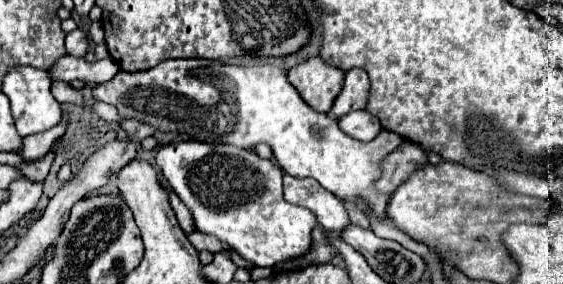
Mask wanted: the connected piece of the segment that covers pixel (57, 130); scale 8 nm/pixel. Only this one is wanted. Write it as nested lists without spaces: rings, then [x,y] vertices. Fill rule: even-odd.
[[[65,118],[65,120],[61,120],[55,128],[47,130],[47,132],[43,132],[43,134],[23,138],[23,152],[21,152],[21,156],[23,156],[23,158],[29,158],[29,160],[45,156],[45,154],[51,150],[53,142],[65,134],[67,124],[69,124],[69,120]]]

